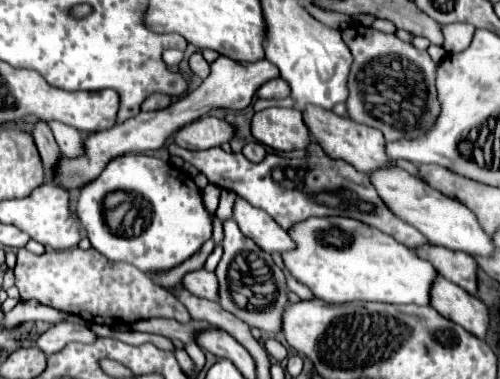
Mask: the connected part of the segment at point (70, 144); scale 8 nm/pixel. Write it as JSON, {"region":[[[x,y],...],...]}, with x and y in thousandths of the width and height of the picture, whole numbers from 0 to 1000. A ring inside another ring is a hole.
{"region":[[[110,317],[98,322],[98,338],[102,338],[102,348],[106,348],[106,359],[110,359],[110,369],[114,369],[114,380],[118,380],[118,391],[122,391],[122,401],[130,412],[166,406],[162,348],[158,343],[150,343],[150,338],[142,338],[142,332],[126,327],[126,322],[110,322]]]}

